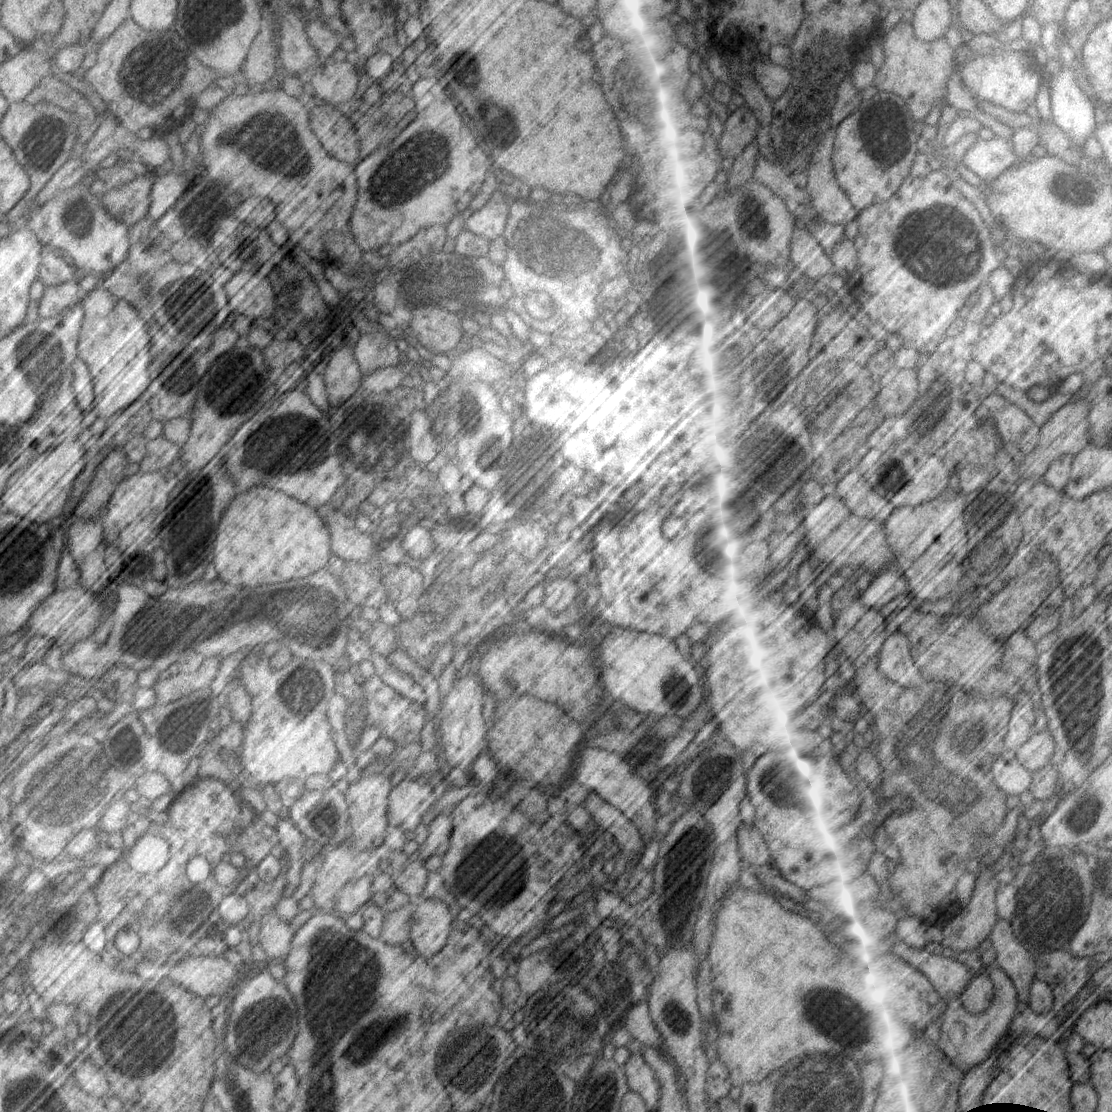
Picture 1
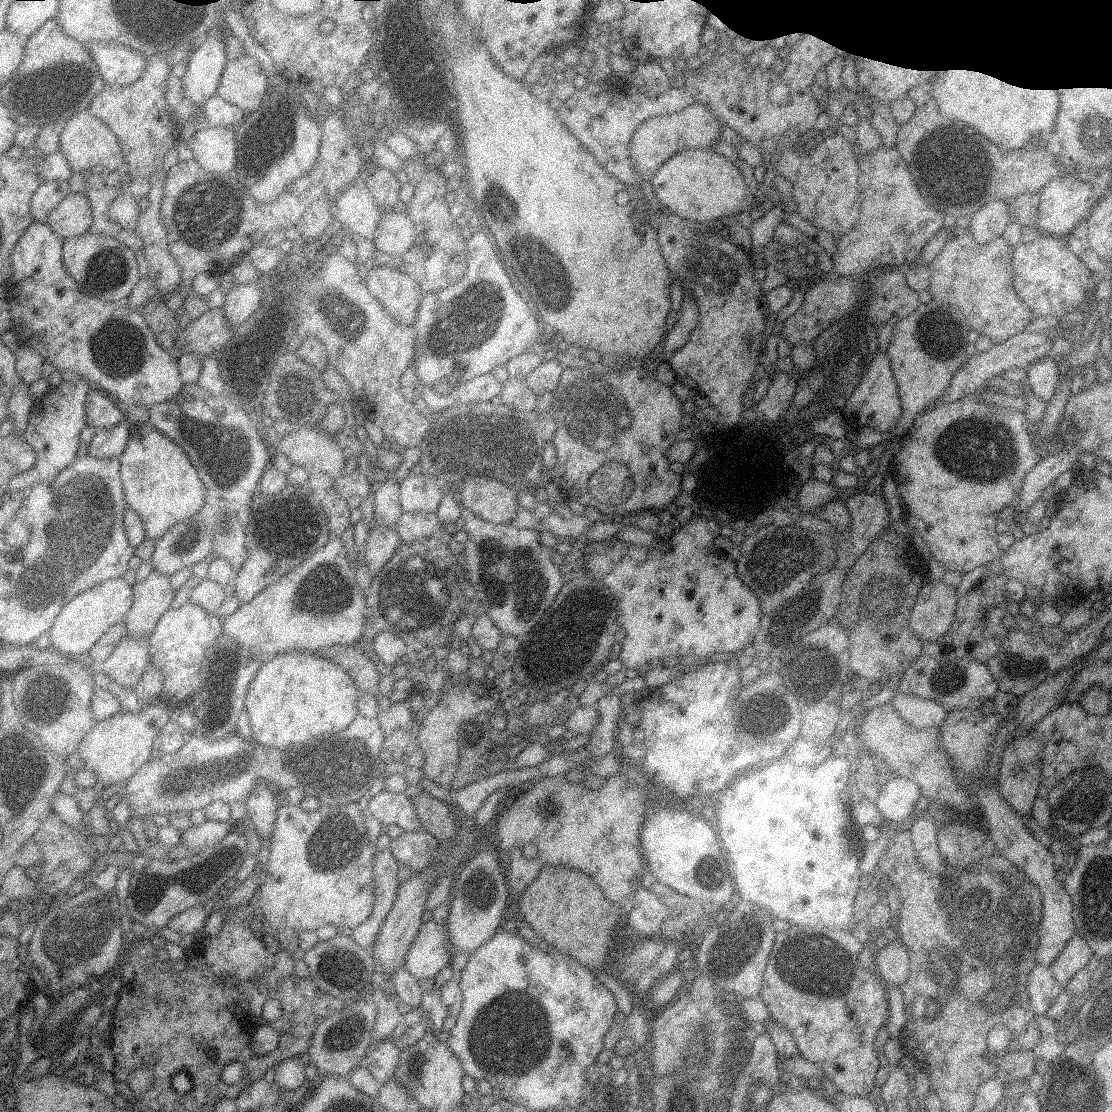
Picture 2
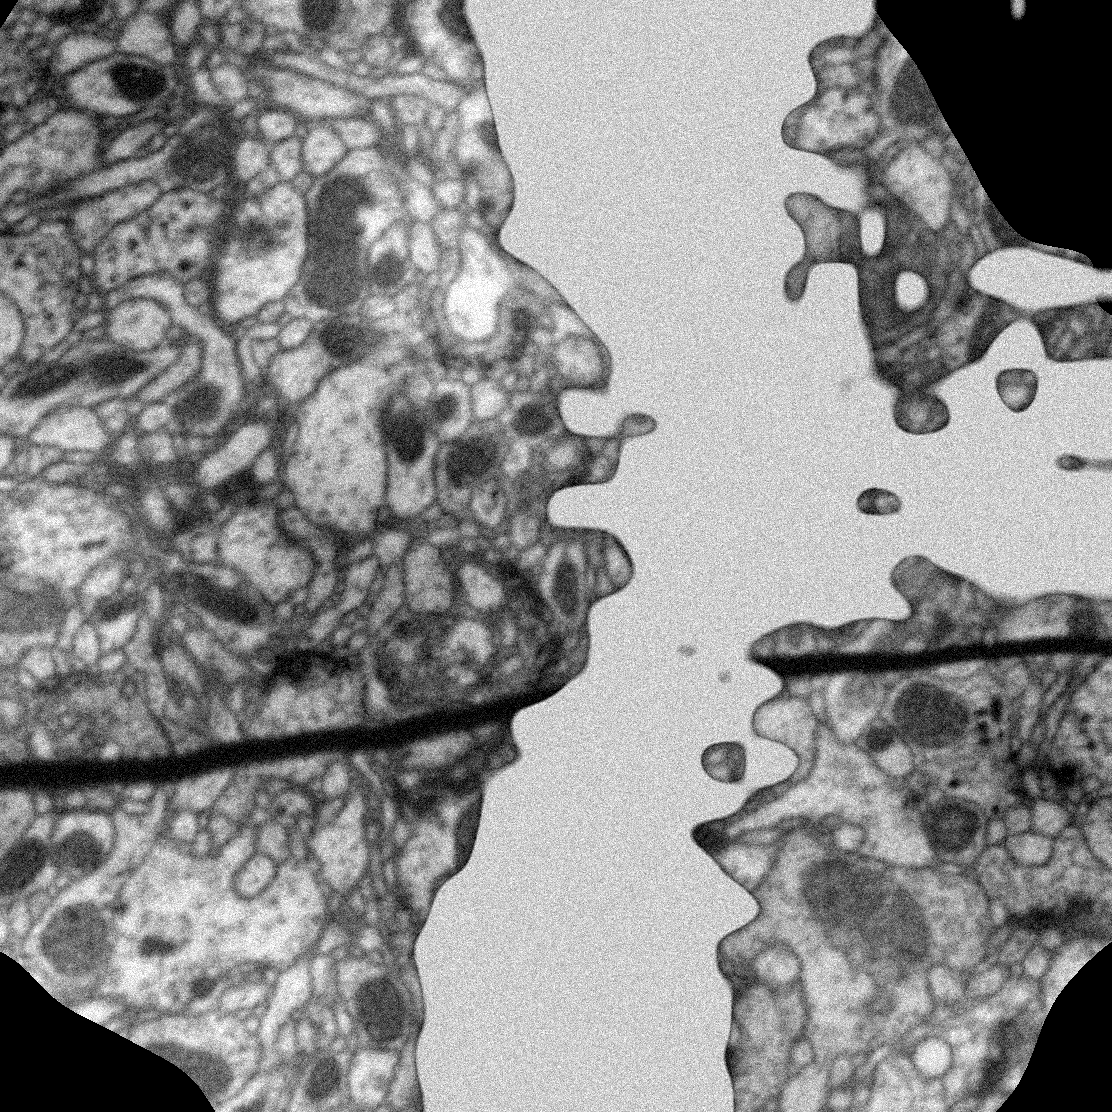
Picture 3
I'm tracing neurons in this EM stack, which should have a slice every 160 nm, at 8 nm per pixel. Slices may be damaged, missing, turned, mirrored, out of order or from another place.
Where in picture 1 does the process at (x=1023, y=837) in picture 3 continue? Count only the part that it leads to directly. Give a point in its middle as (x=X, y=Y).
(x=1097, y=465)

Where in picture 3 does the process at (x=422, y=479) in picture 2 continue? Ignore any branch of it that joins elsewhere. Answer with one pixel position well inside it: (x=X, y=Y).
(x=488, y=399)

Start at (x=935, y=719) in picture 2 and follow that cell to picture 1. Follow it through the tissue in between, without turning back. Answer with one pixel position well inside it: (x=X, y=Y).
(x=860, y=500)

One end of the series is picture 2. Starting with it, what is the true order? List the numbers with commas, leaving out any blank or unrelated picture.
2, 1, 3

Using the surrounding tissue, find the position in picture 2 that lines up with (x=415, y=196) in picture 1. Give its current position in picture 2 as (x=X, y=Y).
(x=463, y=354)

